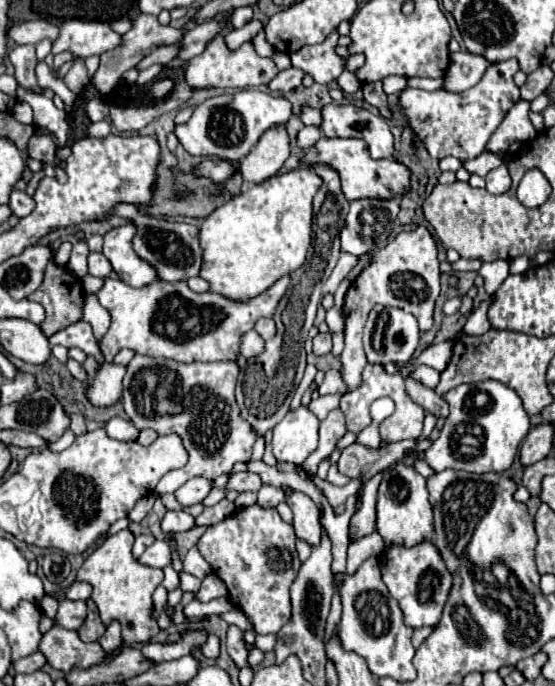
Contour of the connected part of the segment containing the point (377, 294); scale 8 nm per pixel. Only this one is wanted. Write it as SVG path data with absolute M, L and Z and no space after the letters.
M417 227L415 231L399 233L391 243L377 249L369 267L365 267L359 277L351 283L343 317L345 317L345 349L341 353L343 363L343 379L347 389L355 389L361 381L361 371L367 365L365 351L361 345L363 325L367 321L369 311L375 305L391 305L399 307L419 321L419 329L427 331L433 325L433 307L439 295L439 259L437 259L437 241L427 227Z

